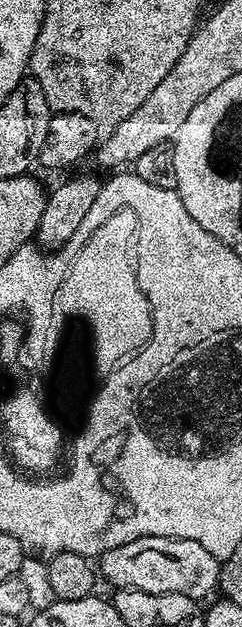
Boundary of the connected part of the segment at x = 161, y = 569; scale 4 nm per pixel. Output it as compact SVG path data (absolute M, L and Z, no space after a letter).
M150 536L139 538L130 544L110 548L98 559L98 570L112 588L137 590L151 594L185 594L197 600L220 584L221 559L210 556L202 544L181 538Z

